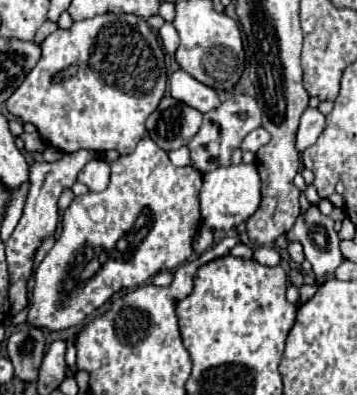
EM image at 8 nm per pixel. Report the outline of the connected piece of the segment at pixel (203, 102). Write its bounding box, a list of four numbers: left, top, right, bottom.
[169,69,221,113]

